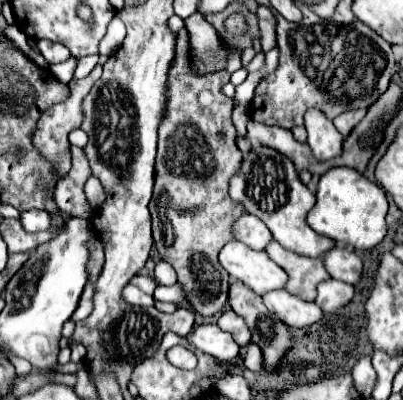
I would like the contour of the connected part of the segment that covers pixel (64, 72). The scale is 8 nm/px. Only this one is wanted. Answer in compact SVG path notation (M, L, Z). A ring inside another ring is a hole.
M70 57L68 61L64 61L64 63L60 63L60 65L50 65L52 75L54 75L58 81L62 81L62 83L70 83L70 81L72 81L74 69L76 69L76 59L74 59L74 57Z

